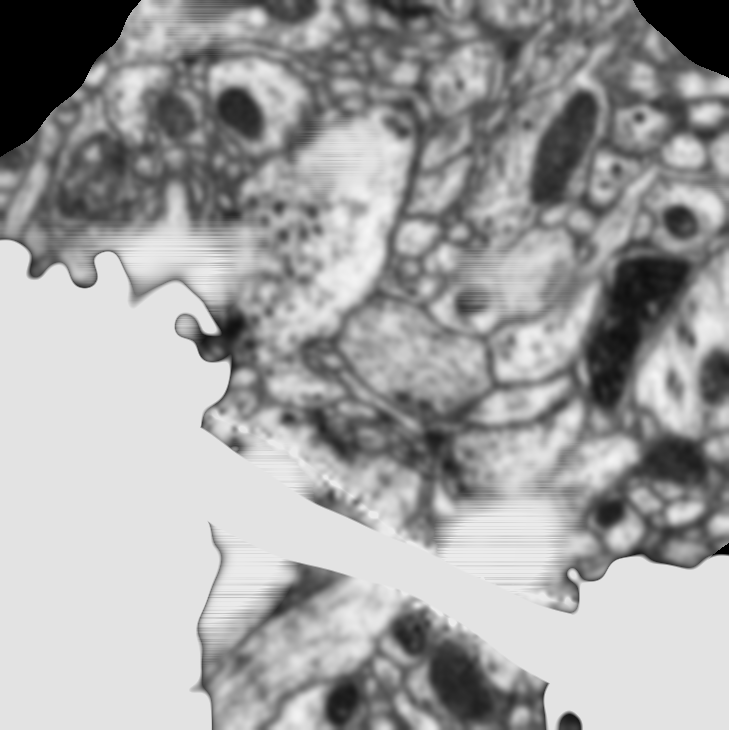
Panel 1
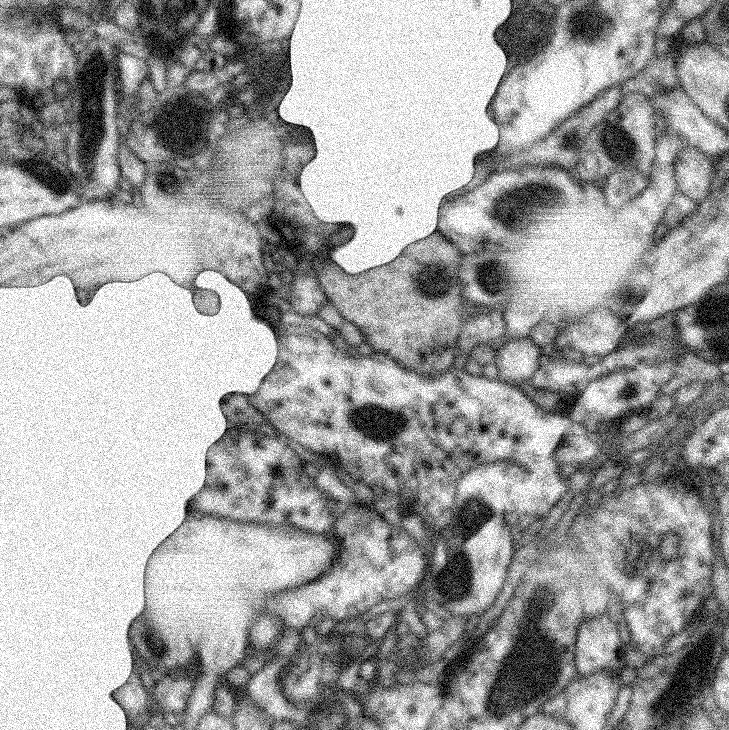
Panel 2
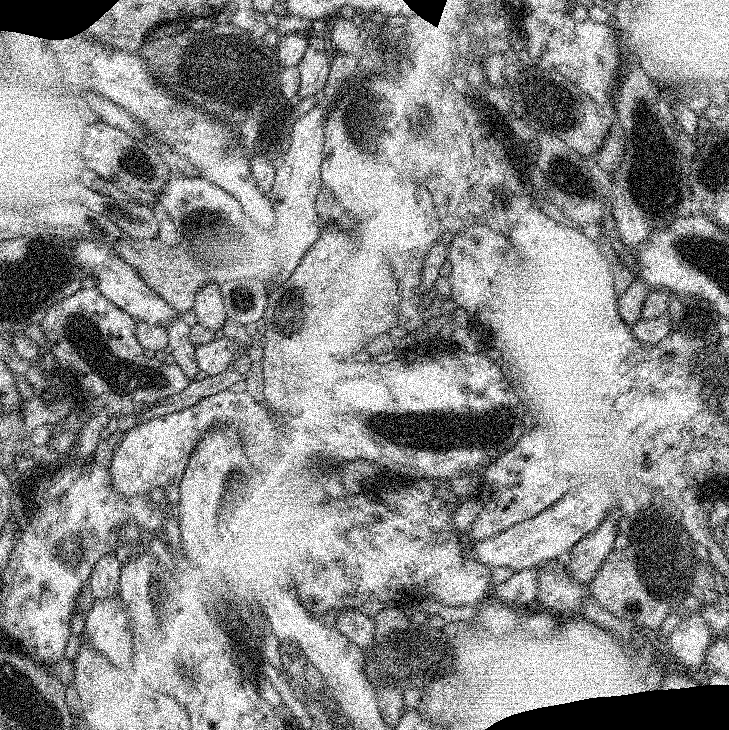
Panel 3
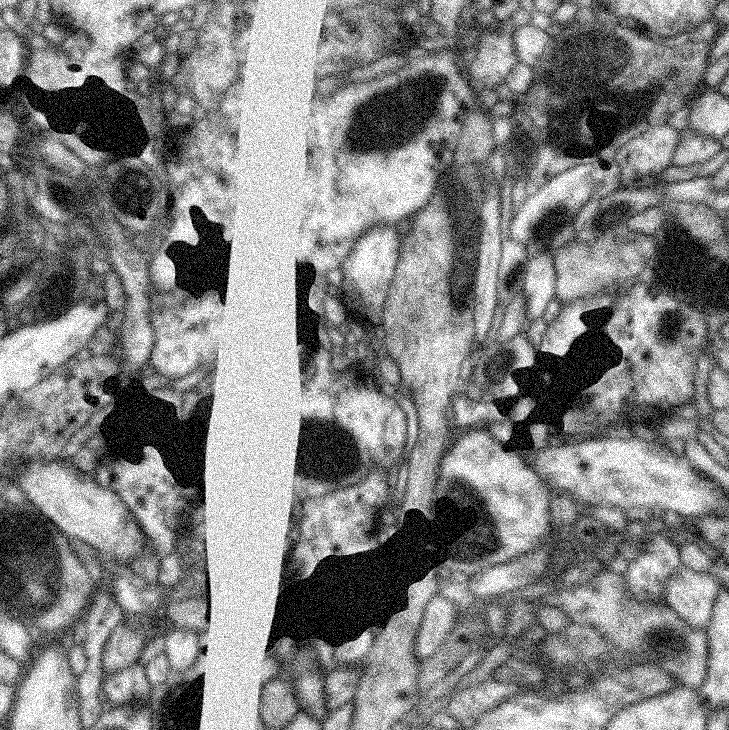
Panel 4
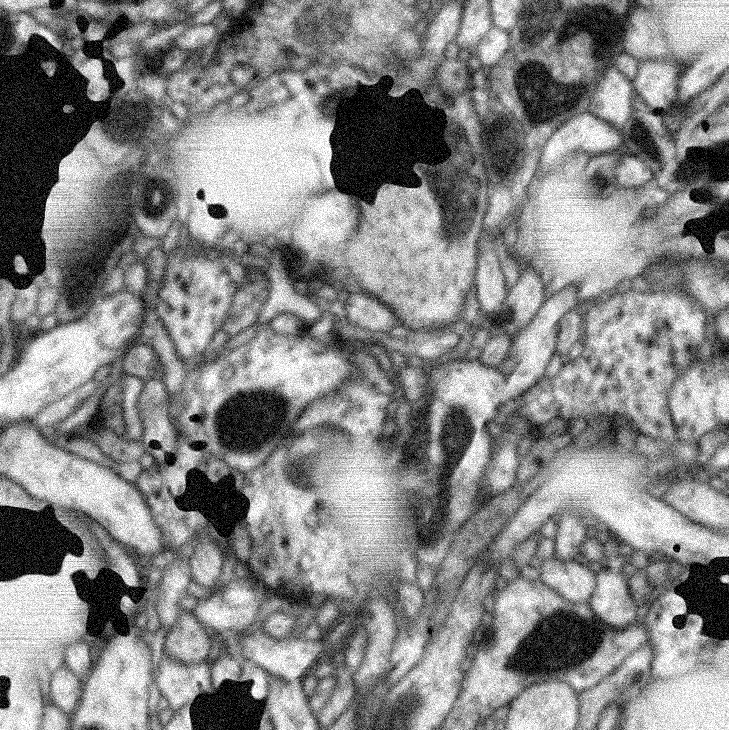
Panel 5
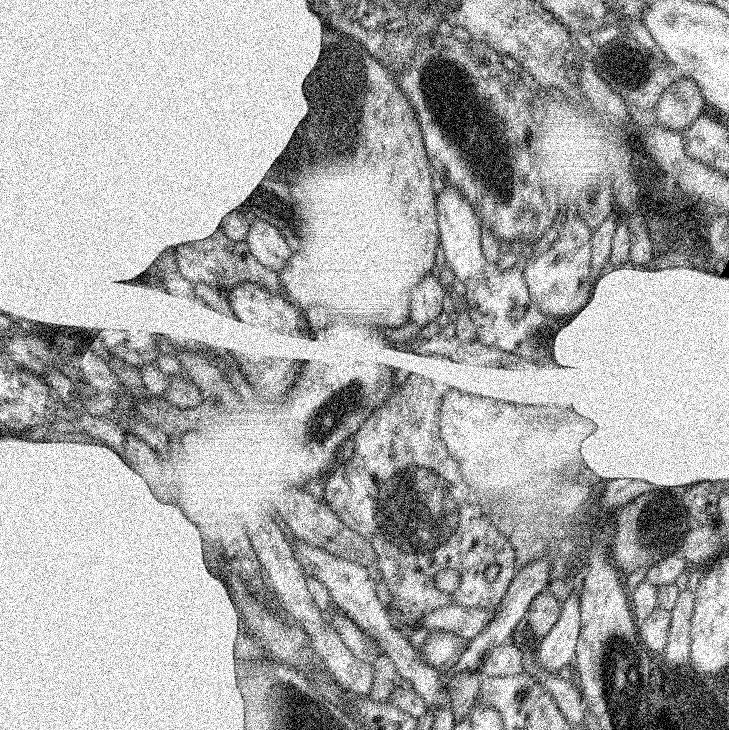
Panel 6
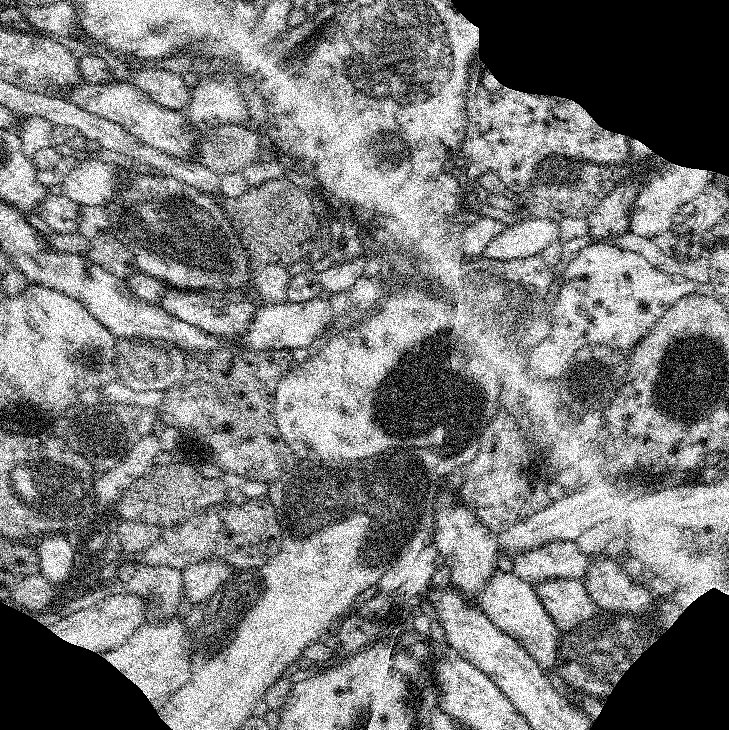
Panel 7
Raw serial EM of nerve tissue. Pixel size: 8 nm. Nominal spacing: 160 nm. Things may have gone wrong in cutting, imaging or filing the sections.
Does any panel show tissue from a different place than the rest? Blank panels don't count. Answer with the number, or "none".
7

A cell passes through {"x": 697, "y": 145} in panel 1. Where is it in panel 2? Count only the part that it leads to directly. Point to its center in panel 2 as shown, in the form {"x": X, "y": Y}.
{"x": 691, "y": 174}

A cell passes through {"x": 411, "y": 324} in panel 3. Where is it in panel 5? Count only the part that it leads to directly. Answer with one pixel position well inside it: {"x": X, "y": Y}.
{"x": 319, "y": 236}

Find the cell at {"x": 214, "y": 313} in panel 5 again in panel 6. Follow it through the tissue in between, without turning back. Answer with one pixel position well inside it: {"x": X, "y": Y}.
{"x": 563, "y": 279}

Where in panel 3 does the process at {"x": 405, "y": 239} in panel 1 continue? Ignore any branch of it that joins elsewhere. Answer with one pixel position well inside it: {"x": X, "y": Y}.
{"x": 213, "y": 357}

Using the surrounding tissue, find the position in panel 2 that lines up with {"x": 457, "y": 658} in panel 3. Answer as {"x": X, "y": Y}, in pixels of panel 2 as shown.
{"x": 283, "y": 688}

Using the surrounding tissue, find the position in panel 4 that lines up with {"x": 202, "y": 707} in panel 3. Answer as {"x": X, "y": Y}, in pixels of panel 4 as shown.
{"x": 596, "y": 712}

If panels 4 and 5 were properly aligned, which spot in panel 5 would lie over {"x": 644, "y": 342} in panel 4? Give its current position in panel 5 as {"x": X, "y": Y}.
{"x": 627, "y": 356}

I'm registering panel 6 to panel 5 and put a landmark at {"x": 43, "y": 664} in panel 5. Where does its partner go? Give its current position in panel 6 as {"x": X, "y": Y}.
{"x": 682, "y": 623}

